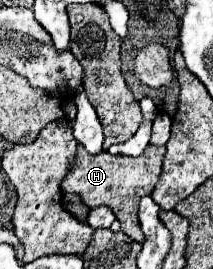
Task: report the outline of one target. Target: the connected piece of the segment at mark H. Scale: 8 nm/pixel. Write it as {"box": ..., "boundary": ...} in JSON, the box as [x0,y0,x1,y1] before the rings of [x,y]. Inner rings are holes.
{"box":[61,146,165,242],"boundary":[[[147,146],[141,156],[113,156],[109,152],[101,152],[97,156],[85,152],[85,148],[77,150],[77,160],[73,164],[73,172],[65,178],[65,184],[61,186],[63,192],[69,194],[79,194],[83,202],[89,208],[97,206],[109,206],[117,220],[121,222],[121,232],[129,234],[135,242],[145,242],[145,236],[141,232],[139,224],[139,200],[147,194],[153,192],[155,184],[159,182],[161,168],[163,168],[163,156],[165,156],[165,146]]]}

